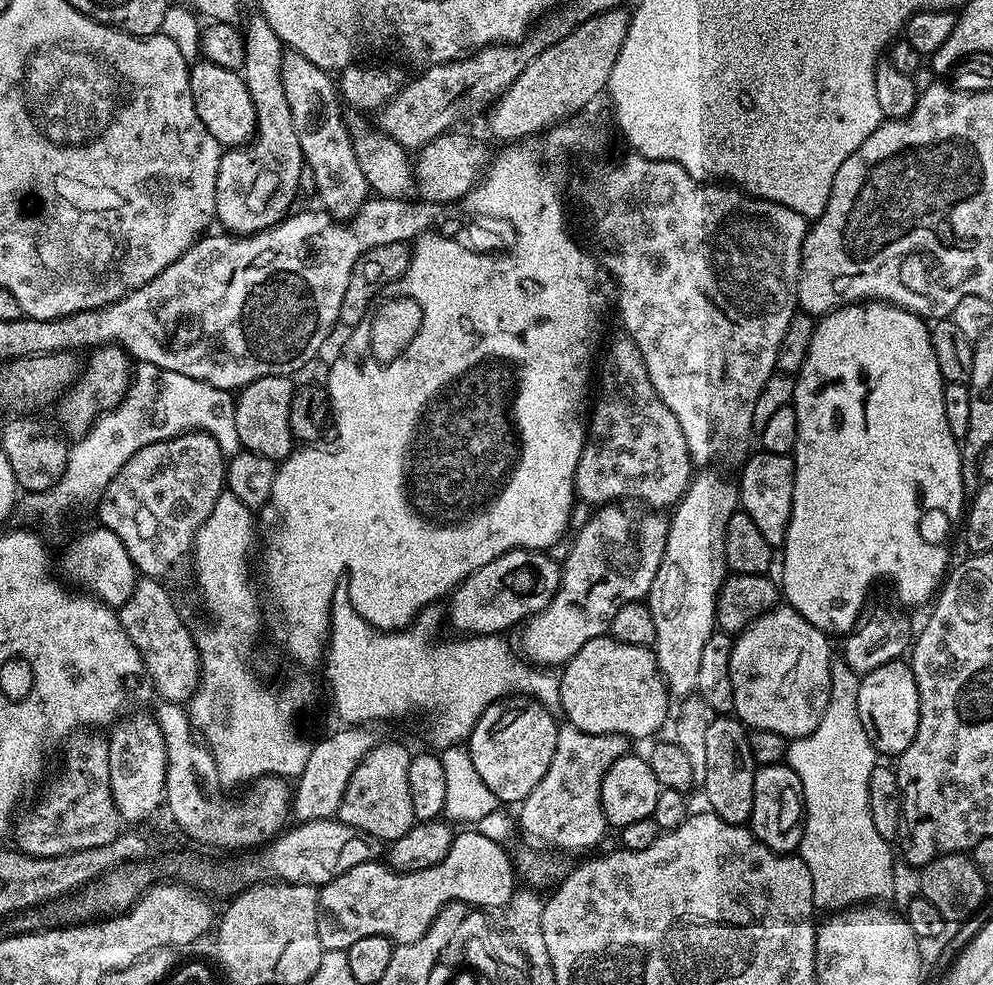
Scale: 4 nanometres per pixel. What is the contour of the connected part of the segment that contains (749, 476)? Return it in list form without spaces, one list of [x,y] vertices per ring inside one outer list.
[[[763,450],[749,455],[743,461],[738,487],[740,489],[740,508],[747,516],[754,518],[758,531],[773,546],[783,545],[784,532],[790,522],[790,510],[794,502],[794,478],[796,461],[791,455],[770,454]]]

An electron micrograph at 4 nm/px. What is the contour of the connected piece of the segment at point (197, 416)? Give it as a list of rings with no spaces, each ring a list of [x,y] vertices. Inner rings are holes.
[[[138,362],[133,369],[133,372],[130,376],[130,383],[128,385],[127,394],[122,399],[119,404],[117,404],[112,409],[107,410],[104,413],[101,413],[96,419],[93,420],[91,427],[88,428],[88,431],[83,433],[77,440],[79,440],[76,444],[72,444],[68,450],[68,460],[66,464],[66,471],[63,474],[62,478],[59,479],[59,482],[55,484],[55,486],[51,487],[49,491],[36,491],[36,492],[27,492],[21,495],[21,498],[18,502],[18,508],[20,512],[30,520],[39,520],[40,523],[46,526],[54,526],[56,525],[60,518],[65,514],[66,510],[74,507],[76,504],[80,504],[82,502],[88,502],[92,499],[92,501],[99,497],[101,492],[104,492],[105,489],[108,488],[110,482],[114,478],[114,474],[116,474],[122,466],[126,464],[133,457],[134,454],[138,452],[138,450],[144,448],[144,446],[152,445],[154,442],[168,440],[171,437],[178,436],[184,432],[191,431],[202,431],[206,433],[210,433],[214,440],[218,442],[219,449],[222,450],[225,457],[231,458],[236,455],[237,452],[241,451],[241,439],[238,436],[238,426],[235,425],[235,413],[236,409],[236,399],[235,395],[229,390],[220,387],[214,387],[210,385],[210,383],[202,382],[200,379],[189,378],[186,374],[175,373],[174,370],[165,370],[160,366],[154,365],[154,363],[142,363]]]

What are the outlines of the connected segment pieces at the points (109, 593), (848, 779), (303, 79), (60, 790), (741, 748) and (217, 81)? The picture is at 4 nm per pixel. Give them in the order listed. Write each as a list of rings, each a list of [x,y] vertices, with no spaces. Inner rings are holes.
[[[96,526],[93,532],[78,537],[69,546],[64,554],[64,576],[63,579],[69,585],[77,584],[72,586],[94,594],[97,600],[117,610],[132,597],[138,579],[134,562],[130,554],[126,554],[126,546],[122,546],[122,538],[103,526]]]
[[[833,659],[832,697],[818,726],[808,736],[795,737],[788,745],[786,763],[798,774],[804,791],[804,833],[798,855],[806,862],[806,870],[810,870],[810,882],[814,886],[812,903],[817,909],[843,910],[861,902],[884,902],[892,892],[893,845],[874,830],[874,818],[870,818],[868,787],[872,771],[878,765],[878,753],[866,730],[862,730],[862,718],[858,718],[859,685],[860,676],[850,670],[844,659]]]
[[[288,50],[282,58],[282,90],[286,90],[286,103],[290,105],[290,118],[294,118],[294,134],[298,134],[298,146],[304,155],[307,171],[310,176],[312,172],[316,192],[320,195],[319,207],[328,215],[333,216],[337,222],[351,220],[360,213],[360,209],[370,199],[370,189],[366,182],[366,174],[362,174],[362,166],[358,166],[358,158],[354,158],[352,133],[346,123],[345,113],[340,113],[342,96],[338,91],[338,84],[333,73],[314,66],[310,58],[302,58],[302,54]]]
[[[76,734],[67,741],[66,747],[60,776],[51,782],[40,806],[32,807],[13,827],[15,847],[27,856],[61,857],[78,850],[97,849],[121,833],[122,821],[110,786],[107,739],[100,734]]]
[[[720,714],[710,722],[706,733],[706,778],[702,783],[707,807],[731,824],[747,825],[754,806],[754,778],[757,763],[750,754],[745,725],[728,714]]]
[[[203,58],[197,59],[188,69],[190,94],[194,94],[194,110],[202,118],[202,126],[214,134],[214,138],[225,149],[238,148],[247,144],[256,134],[256,111],[246,90],[243,75],[235,67],[218,66]]]

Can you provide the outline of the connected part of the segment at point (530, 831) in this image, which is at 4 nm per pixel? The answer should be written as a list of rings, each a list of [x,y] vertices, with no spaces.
[[[564,726],[556,733],[554,758],[550,758],[550,770],[542,777],[542,782],[530,790],[530,794],[518,805],[518,824],[528,836],[541,840],[544,844],[553,844],[556,848],[569,848],[572,852],[584,852],[592,848],[609,831],[610,825],[602,814],[602,778],[606,770],[623,756],[629,755],[630,741],[618,734],[586,734],[571,726]]]

